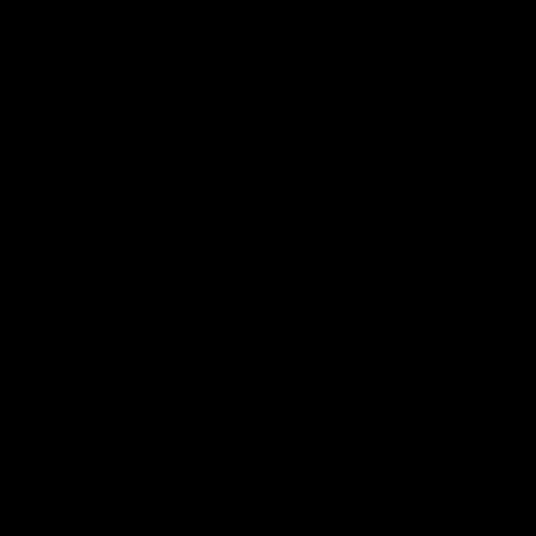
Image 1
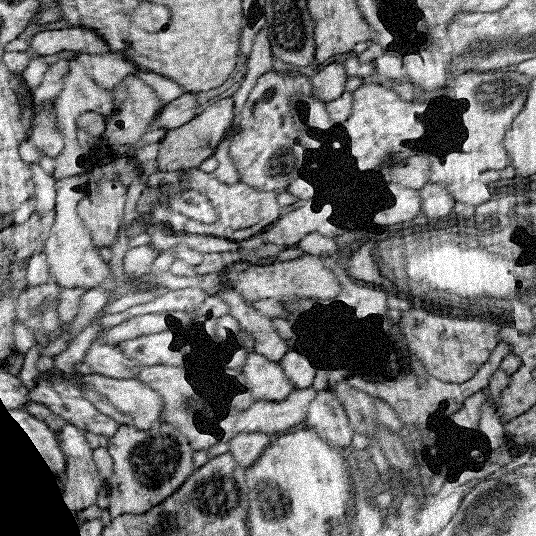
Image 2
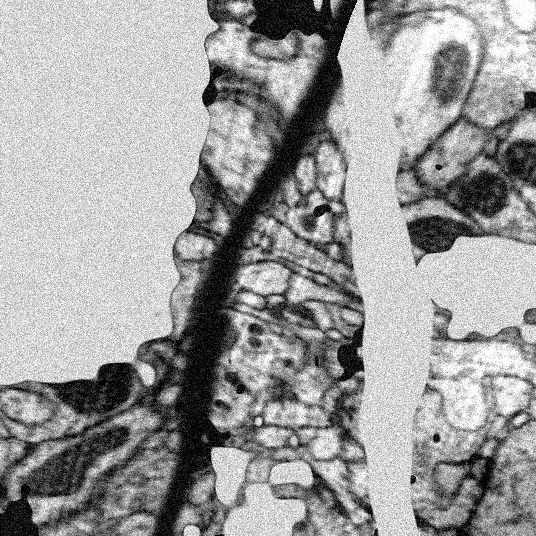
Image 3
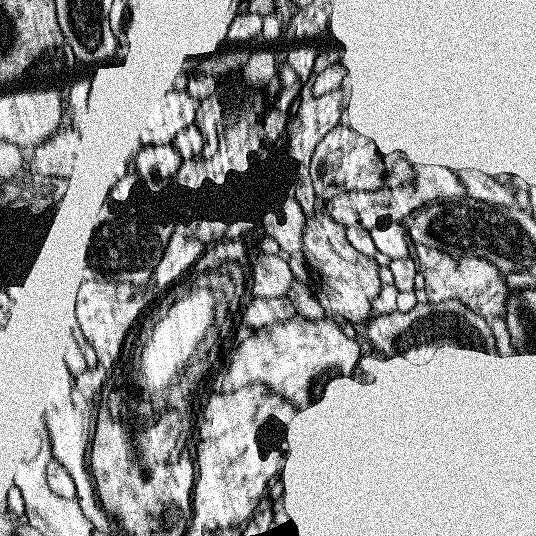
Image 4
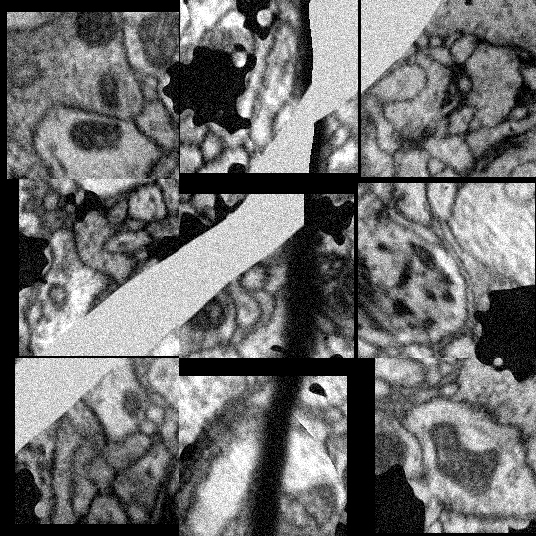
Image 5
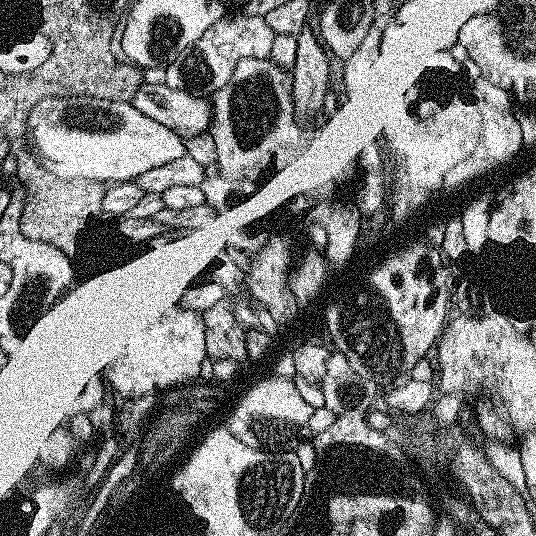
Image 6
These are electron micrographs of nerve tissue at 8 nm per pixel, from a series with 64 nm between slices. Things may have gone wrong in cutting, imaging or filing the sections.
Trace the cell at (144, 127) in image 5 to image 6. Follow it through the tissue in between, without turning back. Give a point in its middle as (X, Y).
(185, 116)

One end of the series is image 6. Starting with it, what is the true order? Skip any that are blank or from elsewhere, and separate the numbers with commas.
6, 3, 5, 2, 4

